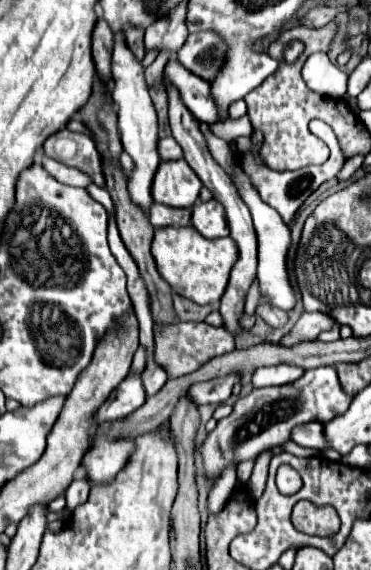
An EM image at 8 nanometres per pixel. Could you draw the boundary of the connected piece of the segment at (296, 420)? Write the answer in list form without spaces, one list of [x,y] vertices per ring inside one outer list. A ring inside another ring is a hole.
[[[334,367],[310,369],[302,375],[302,379],[296,379],[294,383],[282,387],[252,389],[252,393],[236,401],[234,411],[226,419],[218,421],[216,429],[206,435],[204,443],[198,449],[210,487],[226,467],[236,467],[238,463],[254,459],[270,447],[286,443],[290,439],[290,429],[296,425],[310,421],[326,423],[336,415],[342,415],[348,409],[350,401],[352,399],[340,387]]]

